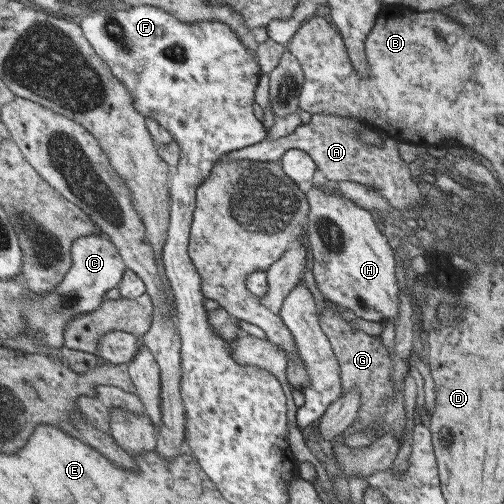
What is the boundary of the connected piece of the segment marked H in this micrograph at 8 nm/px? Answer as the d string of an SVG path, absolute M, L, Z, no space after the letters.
M307 186L309 202L309 226L306 235L309 240L309 248L313 255L316 270L313 276L316 278L319 292L326 300L344 307L361 319L385 323L389 318L397 316L397 280L395 280L395 262L391 247L387 244L386 236L377 230L373 218L364 208L357 208L351 199L344 197L337 191L326 191L321 187Z

